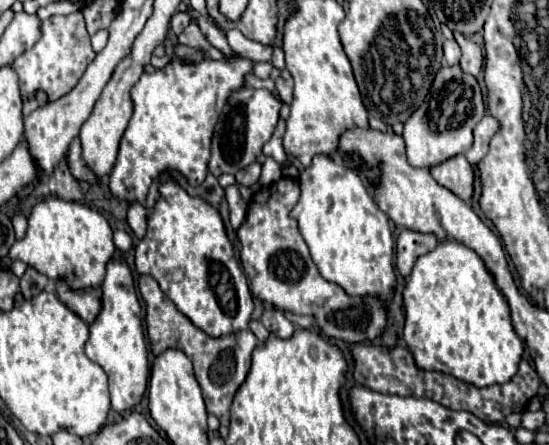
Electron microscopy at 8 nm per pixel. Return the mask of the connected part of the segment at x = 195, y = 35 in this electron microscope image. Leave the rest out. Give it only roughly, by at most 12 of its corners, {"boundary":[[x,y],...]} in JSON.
{"boundary":[[194,22],[182,32],[182,44],[203,48],[208,58],[224,55],[202,36]]}

